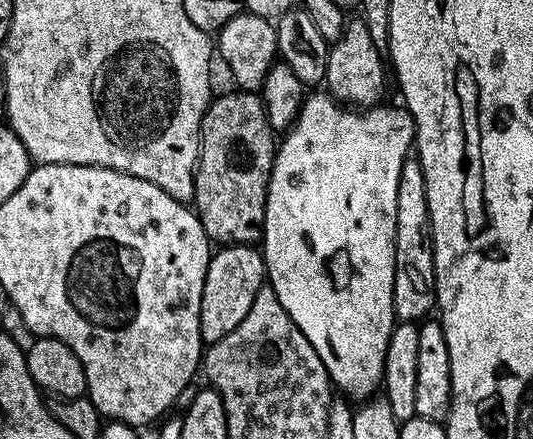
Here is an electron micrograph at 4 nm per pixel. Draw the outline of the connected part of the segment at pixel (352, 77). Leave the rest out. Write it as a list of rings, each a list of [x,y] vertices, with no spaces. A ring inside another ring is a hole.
[[[361,20],[348,21],[343,27],[341,36],[336,42],[330,43],[327,52],[325,86],[331,97],[352,108],[376,105],[382,99],[379,97],[383,94],[383,85],[386,84],[387,78],[389,82],[384,55],[381,53],[381,48],[373,44],[373,36],[369,36],[367,25]]]

